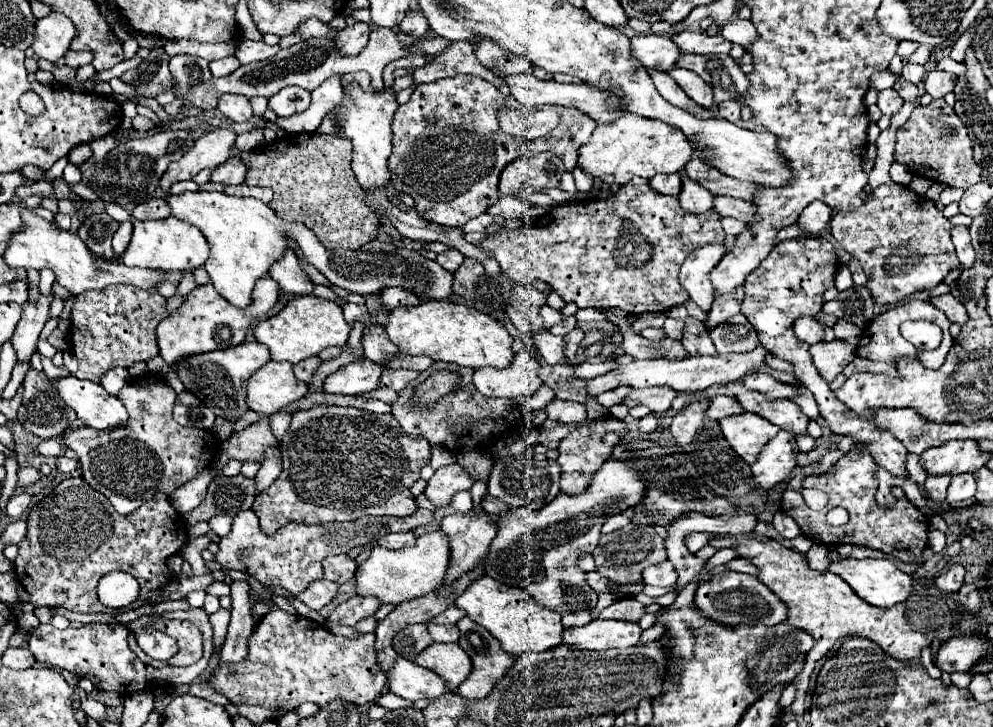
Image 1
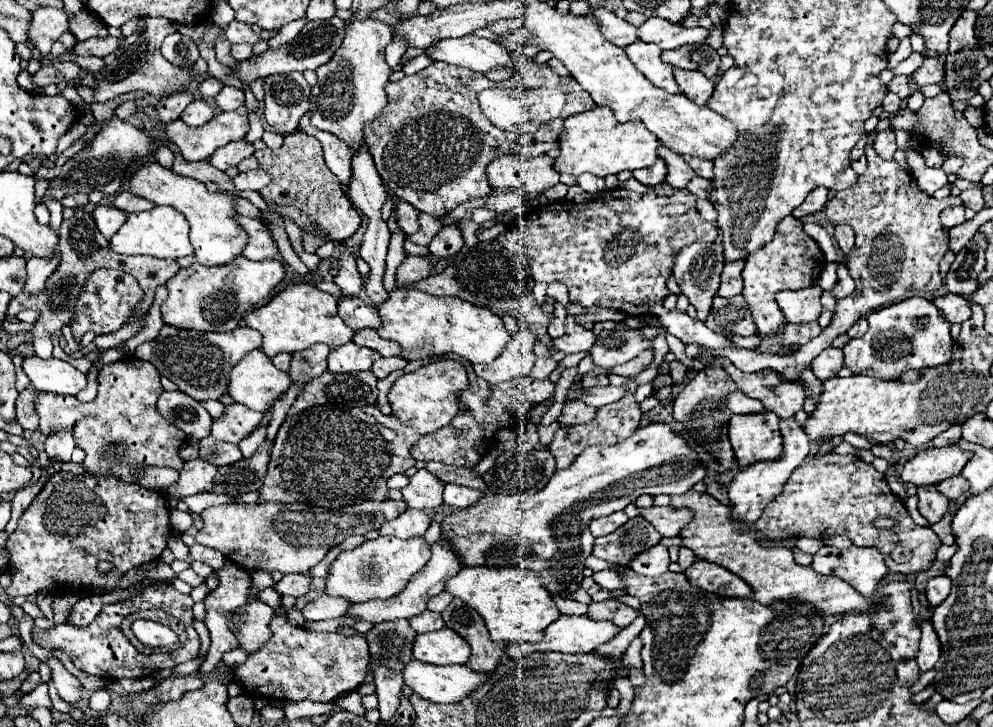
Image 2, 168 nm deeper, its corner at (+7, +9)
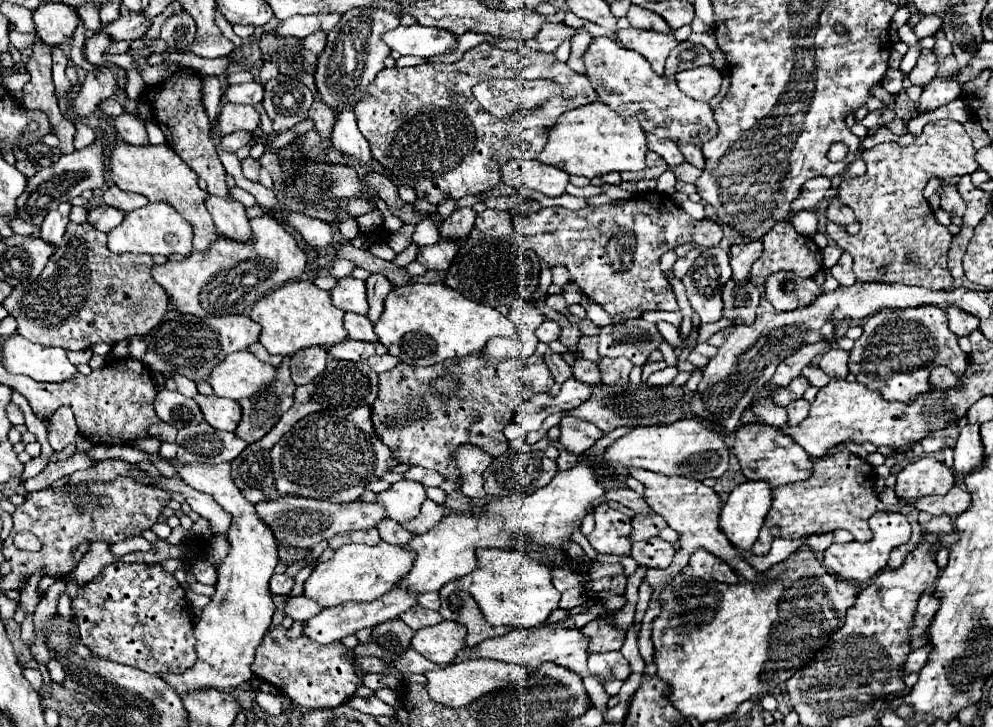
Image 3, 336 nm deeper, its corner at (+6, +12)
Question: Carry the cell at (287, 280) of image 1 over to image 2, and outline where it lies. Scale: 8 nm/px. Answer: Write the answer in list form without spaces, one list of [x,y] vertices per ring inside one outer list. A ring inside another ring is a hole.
[[[238,217],[240,225],[246,229],[250,241],[244,249],[244,257],[246,259],[252,259],[252,261],[264,261],[264,259],[272,259],[272,261],[280,261],[280,263],[286,263],[282,253],[278,251],[274,239],[272,239],[272,233],[270,229],[264,227],[262,221],[258,219],[250,219],[250,217]]]

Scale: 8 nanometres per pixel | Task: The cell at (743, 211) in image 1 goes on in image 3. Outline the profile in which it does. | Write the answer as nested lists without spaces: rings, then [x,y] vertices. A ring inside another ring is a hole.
[[[683,162],[683,164],[679,164],[677,168],[673,168],[673,174],[675,174],[677,180],[681,180],[681,182],[695,182],[697,176],[701,176],[701,170],[699,170],[699,168],[693,168],[693,166],[687,164],[687,162]]]

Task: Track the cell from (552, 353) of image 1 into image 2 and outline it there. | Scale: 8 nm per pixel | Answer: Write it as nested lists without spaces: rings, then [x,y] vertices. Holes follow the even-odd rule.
[[[570,323],[568,331],[562,337],[554,339],[554,349],[568,355],[568,353],[578,353],[578,351],[588,351],[594,345],[594,341],[596,341],[596,337],[592,331],[584,329],[578,323],[574,323],[574,325]]]

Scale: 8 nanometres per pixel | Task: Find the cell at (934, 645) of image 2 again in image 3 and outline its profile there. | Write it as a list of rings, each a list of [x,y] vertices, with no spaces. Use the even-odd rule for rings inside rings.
[[[921,646],[919,650],[911,652],[907,662],[905,662],[905,674],[915,674],[921,670],[921,666],[927,662],[927,654],[929,654],[929,646]]]

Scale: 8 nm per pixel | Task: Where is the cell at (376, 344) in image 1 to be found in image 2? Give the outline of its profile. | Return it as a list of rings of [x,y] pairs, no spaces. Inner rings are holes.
[[[342,299],[338,301],[338,315],[342,321],[356,333],[360,329],[378,329],[382,325],[378,309],[372,305],[366,305],[362,299]]]

